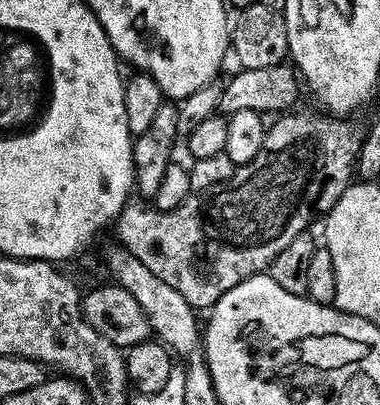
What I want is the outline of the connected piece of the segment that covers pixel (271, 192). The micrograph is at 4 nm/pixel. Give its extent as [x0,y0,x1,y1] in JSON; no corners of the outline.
[116,112,364,312]

